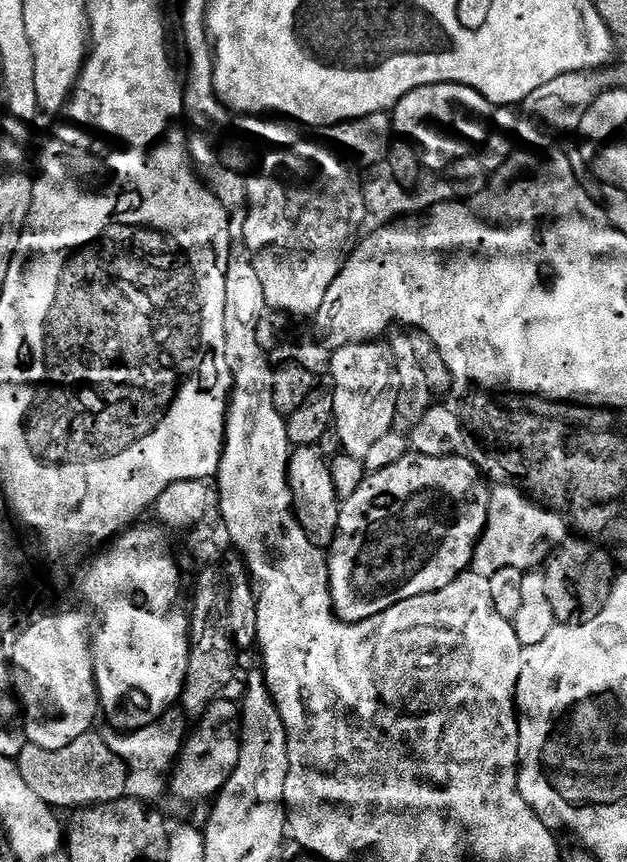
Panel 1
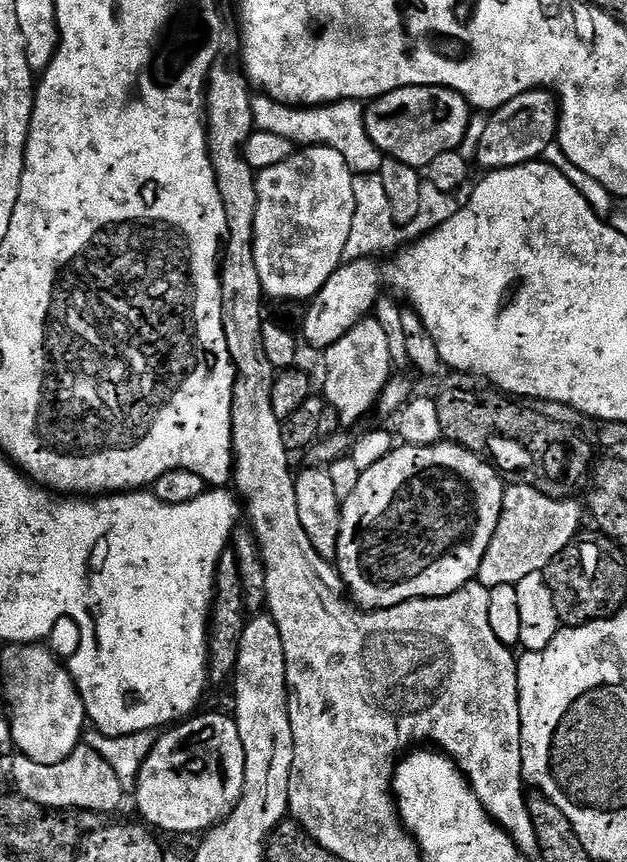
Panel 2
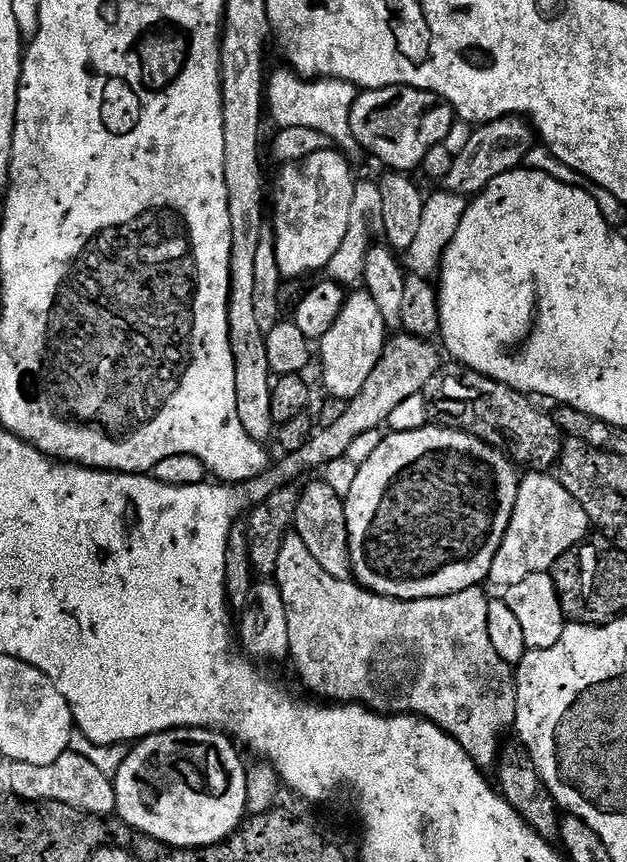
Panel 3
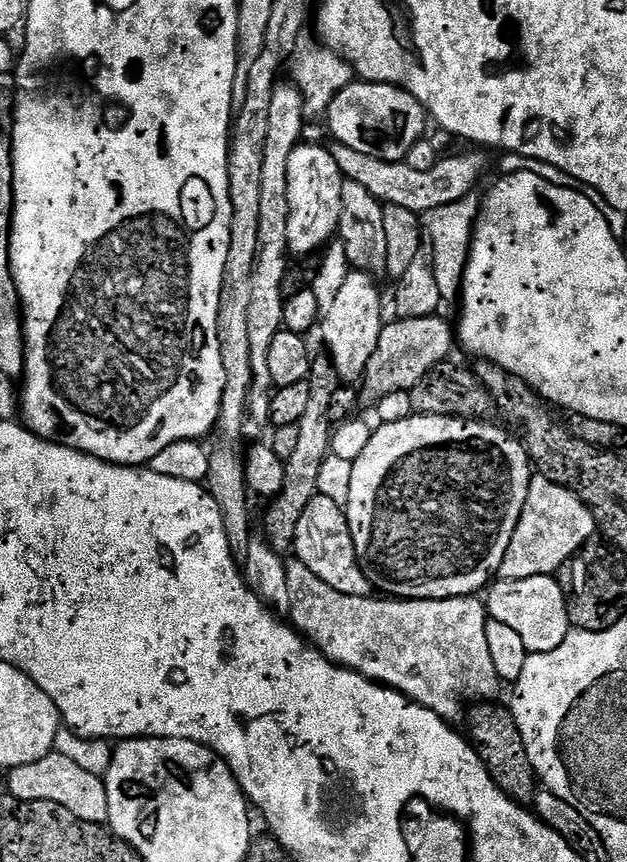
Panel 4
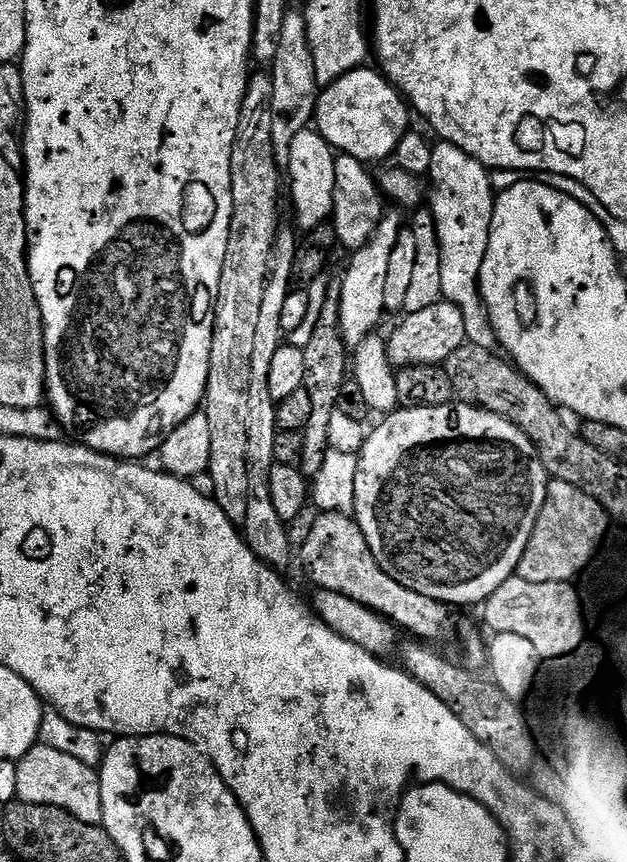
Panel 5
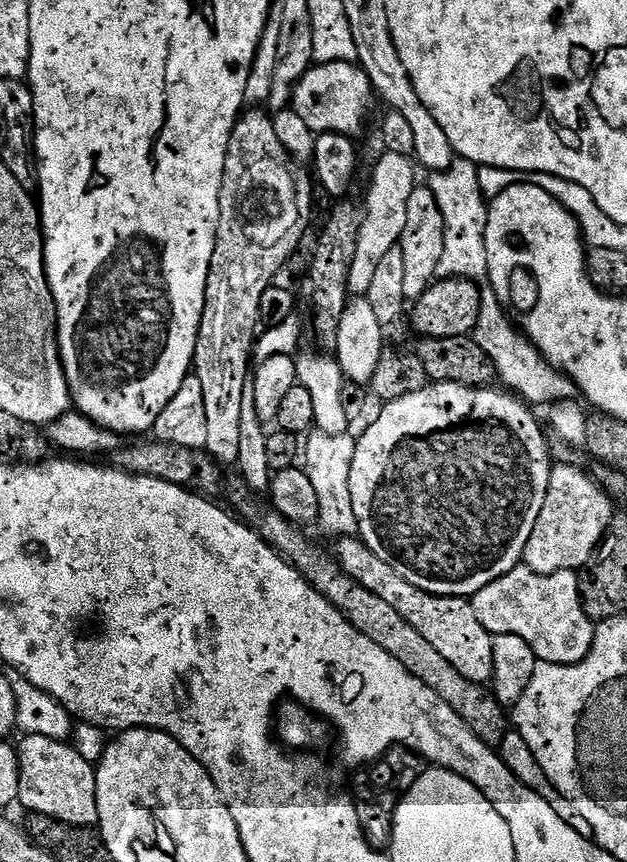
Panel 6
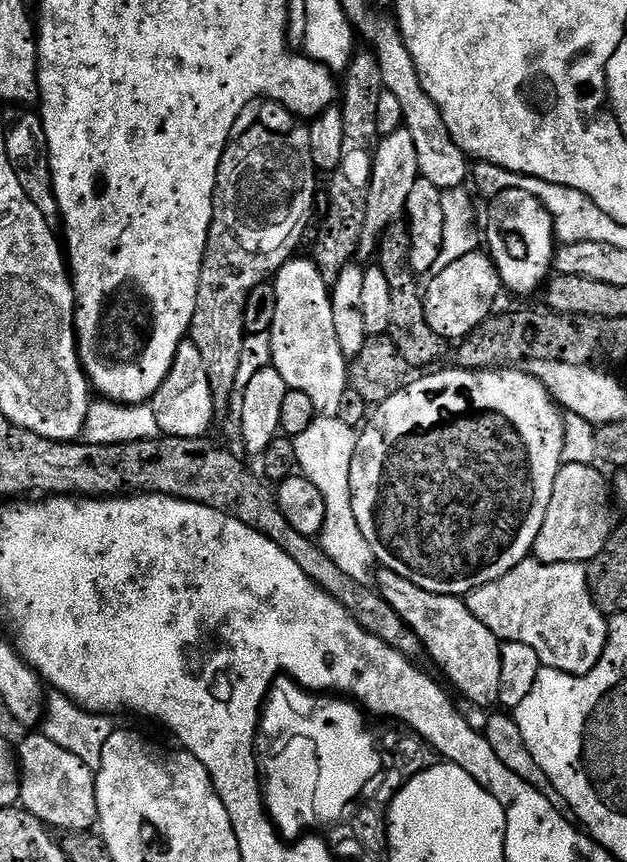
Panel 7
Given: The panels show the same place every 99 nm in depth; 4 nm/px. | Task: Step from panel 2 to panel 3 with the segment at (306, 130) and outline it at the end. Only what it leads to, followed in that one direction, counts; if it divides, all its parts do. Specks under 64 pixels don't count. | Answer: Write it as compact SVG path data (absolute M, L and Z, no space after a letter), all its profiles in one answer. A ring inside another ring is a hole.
M285 70L267 77L266 112L277 129L306 126L309 130L318 130L318 134L331 138L345 157L353 158L362 152L350 126L350 114L357 95L358 89L345 80L306 80L291 70Z

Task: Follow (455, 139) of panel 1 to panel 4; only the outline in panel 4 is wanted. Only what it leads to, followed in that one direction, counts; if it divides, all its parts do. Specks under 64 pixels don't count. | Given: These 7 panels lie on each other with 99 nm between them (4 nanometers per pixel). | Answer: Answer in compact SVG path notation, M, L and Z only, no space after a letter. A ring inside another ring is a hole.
M353 82L346 86L346 90L338 93L334 102L330 102L327 120L332 140L386 162L407 161L408 149L425 139L424 127L430 124L426 109L405 88L371 82Z

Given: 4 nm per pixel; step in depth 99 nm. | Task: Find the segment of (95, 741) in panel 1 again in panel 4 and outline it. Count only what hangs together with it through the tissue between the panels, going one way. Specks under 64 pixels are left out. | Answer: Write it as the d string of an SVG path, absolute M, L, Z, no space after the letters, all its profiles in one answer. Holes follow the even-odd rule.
M53 751L51 754L42 757L38 762L30 762L26 766L18 766L11 769L7 773L7 776L7 795L18 798L19 800L29 800L30 802L58 802L58 806L70 810L70 814L82 818L82 822L107 825L110 802L106 802L106 786L103 779L90 774L87 770L80 769L71 758L62 758L62 754Z

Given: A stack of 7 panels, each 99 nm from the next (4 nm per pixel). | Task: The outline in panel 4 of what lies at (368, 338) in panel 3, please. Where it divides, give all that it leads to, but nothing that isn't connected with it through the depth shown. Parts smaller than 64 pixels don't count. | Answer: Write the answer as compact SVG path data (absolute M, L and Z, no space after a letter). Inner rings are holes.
M349 271L342 290L338 290L338 298L334 298L334 306L322 316L327 355L344 382L356 382L363 377L366 366L378 350L378 338L386 323L386 315L380 309L380 292L371 279L375 280L367 271Z

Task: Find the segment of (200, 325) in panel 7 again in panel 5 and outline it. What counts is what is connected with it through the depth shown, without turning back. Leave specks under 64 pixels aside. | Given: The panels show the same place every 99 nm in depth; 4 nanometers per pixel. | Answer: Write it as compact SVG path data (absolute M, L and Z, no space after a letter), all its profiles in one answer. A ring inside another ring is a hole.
M258 70L258 71L260 72L256 73L255 71L249 77L248 84L246 88L244 89L242 106L239 107L239 118L238 118L238 126L236 127L235 142L231 150L230 182L231 182L231 196L232 196L232 221L230 222L230 242L226 246L226 262L222 262L222 278L220 279L220 289L216 291L216 294L214 297L214 307L216 310L216 321L214 322L214 330L212 331L212 349L210 350L210 374L208 375L208 381L206 382L206 390L204 391L204 402L202 405L202 410L206 414L206 422L210 422L210 462L208 463L208 471L206 473L207 479L209 478L212 479L212 489L210 489L210 495L212 499L216 501L217 506L221 508L222 511L224 511L228 521L231 522L231 524L235 524L237 526L243 525L244 519L246 518L246 493L247 491L250 490L250 478L246 474L246 418L250 414L250 358L254 354L254 330L258 326L258 314L262 310L262 294L264 293L264 284L265 282L268 281L268 270L269 268L272 267L272 247L274 246L274 238L276 237L276 232L282 226L282 220L280 220L280 176L282 180L282 172L276 163L276 155L274 154L274 146L273 146L273 124L272 124L273 82L272 82L271 75L269 73L266 73L265 71L262 71L262 70Z

